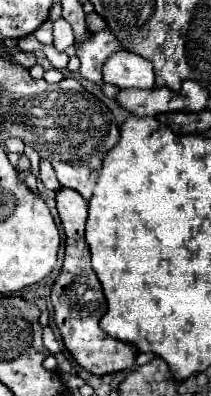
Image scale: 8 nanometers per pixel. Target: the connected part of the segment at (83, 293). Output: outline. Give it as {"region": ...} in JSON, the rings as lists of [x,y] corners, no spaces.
{"region":[[[62,188],[56,194],[60,222],[66,232],[66,256],[62,270],[52,286],[52,306],[54,306],[54,322],[62,332],[62,340],[70,356],[90,374],[104,376],[120,370],[130,370],[136,360],[136,348],[132,344],[114,340],[106,336],[98,322],[106,312],[106,298],[102,294],[100,282],[90,266],[90,250],[84,238],[84,224],[88,218],[88,200],[84,200],[76,190]]]}

